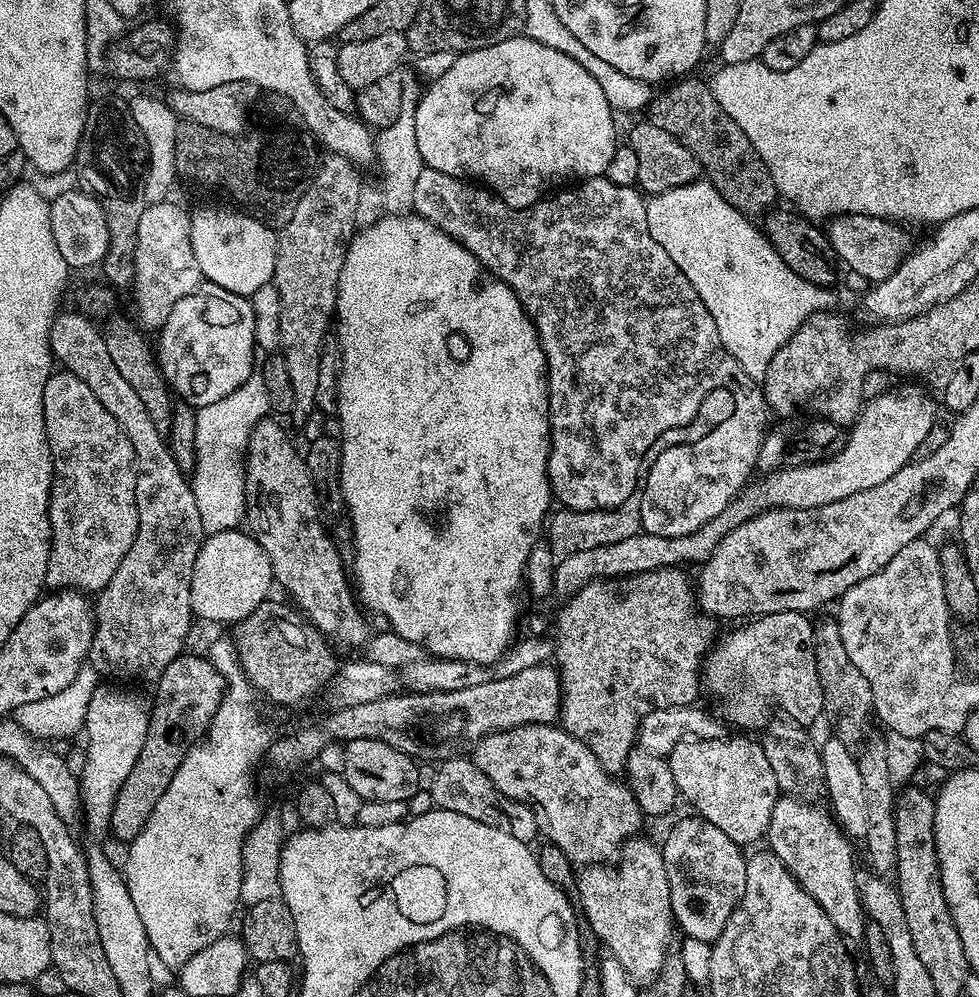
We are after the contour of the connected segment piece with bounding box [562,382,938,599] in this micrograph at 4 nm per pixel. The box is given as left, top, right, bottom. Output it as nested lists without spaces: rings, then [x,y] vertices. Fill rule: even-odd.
[[[905,383],[906,386],[889,388],[876,399],[867,401],[845,439],[841,452],[825,460],[802,462],[767,473],[762,482],[751,483],[731,500],[717,517],[704,523],[690,534],[666,538],[641,530],[620,542],[596,546],[591,550],[575,551],[563,557],[564,593],[568,599],[582,586],[601,579],[626,578],[630,575],[654,572],[664,567],[679,567],[681,564],[703,564],[712,555],[722,538],[737,529],[744,521],[770,508],[812,509],[841,501],[850,494],[878,486],[908,464],[918,446],[937,423],[936,406],[921,385]]]

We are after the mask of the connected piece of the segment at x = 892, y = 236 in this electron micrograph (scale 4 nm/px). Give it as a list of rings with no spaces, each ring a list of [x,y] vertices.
[[[849,212],[831,217],[826,224],[826,235],[836,252],[837,261],[843,267],[845,264],[850,271],[857,272],[867,282],[885,280],[894,274],[894,270],[898,270],[914,244],[903,230],[905,231],[897,221]]]

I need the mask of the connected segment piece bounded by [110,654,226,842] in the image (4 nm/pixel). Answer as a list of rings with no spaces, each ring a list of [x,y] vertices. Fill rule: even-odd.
[[[188,655],[174,658],[155,681],[156,700],[154,696],[150,704],[152,717],[146,730],[146,743],[142,745],[142,754],[138,754],[138,762],[134,762],[134,770],[130,770],[130,778],[122,782],[122,790],[118,790],[118,798],[114,798],[110,832],[123,842],[131,842],[142,834],[142,826],[150,822],[158,798],[166,794],[166,786],[170,786],[170,778],[174,778],[185,754],[207,733],[214,714],[224,703],[226,681],[211,659]]]

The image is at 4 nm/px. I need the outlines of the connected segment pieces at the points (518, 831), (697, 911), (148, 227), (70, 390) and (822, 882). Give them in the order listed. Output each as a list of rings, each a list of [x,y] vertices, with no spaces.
[[[458,755],[439,761],[431,792],[437,808],[454,810],[454,814],[466,814],[466,818],[474,818],[474,822],[486,822],[486,826],[506,830],[506,834],[514,834],[514,838],[525,842],[537,839],[536,819],[531,810],[517,800],[502,795],[494,782],[490,782],[490,778],[486,778],[486,774],[482,774],[482,770],[478,770],[470,758]]]
[[[691,814],[685,820],[680,820],[668,832],[668,837],[662,843],[664,865],[666,866],[666,882],[670,882],[670,906],[672,918],[677,929],[684,931],[687,938],[698,938],[711,944],[722,934],[730,914],[738,906],[742,894],[746,890],[746,852],[741,845],[735,844],[730,834],[718,830],[714,822],[705,820],[699,814]]]
[[[149,203],[138,222],[134,293],[136,312],[140,315],[138,324],[144,330],[163,328],[170,310],[202,283],[198,258],[194,258],[194,246],[190,246],[189,213],[172,203]]]
[[[53,371],[42,394],[44,425],[52,451],[52,489],[48,499],[48,517],[52,531],[50,558],[46,566],[45,585],[52,590],[75,590],[99,594],[114,578],[122,558],[130,550],[140,529],[136,505],[136,459],[130,438],[122,434],[110,410],[94,398],[90,386],[74,374]]]
[[[781,795],[774,806],[774,814],[770,814],[766,833],[767,840],[767,847],[783,862],[786,870],[790,870],[792,877],[811,894],[814,902],[818,902],[818,906],[826,910],[830,922],[834,922],[834,926],[840,931],[845,941],[863,941],[866,913],[863,904],[860,903],[860,888],[858,880],[856,884],[856,866],[852,862],[852,848],[848,845],[849,837],[836,823],[831,811],[827,807],[819,808],[816,802],[808,798]]]

